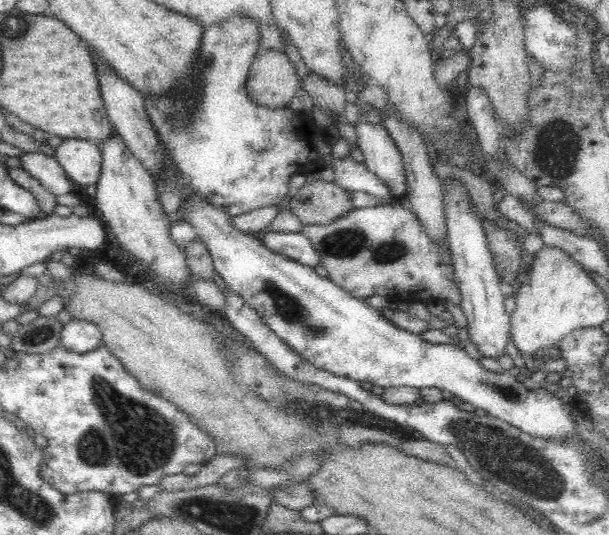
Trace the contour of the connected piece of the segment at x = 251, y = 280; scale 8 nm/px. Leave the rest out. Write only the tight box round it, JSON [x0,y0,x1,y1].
[182,194,579,442]

